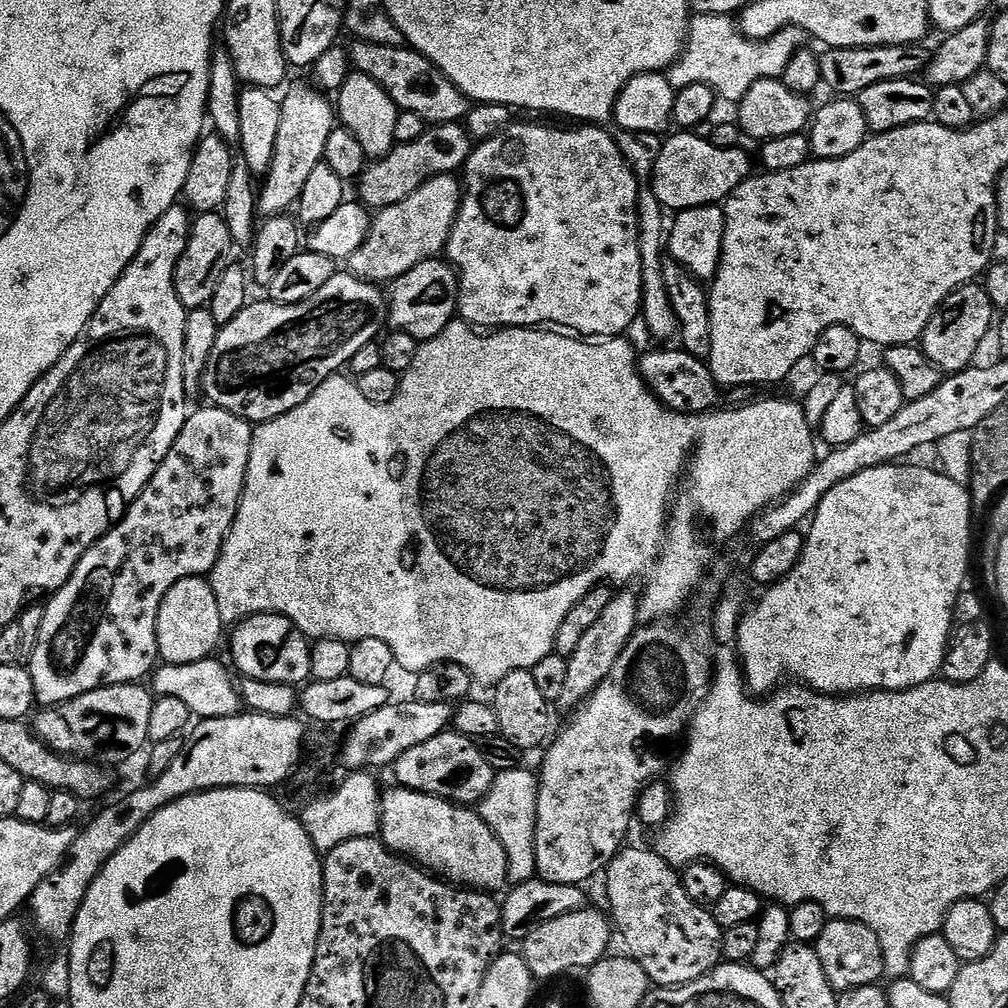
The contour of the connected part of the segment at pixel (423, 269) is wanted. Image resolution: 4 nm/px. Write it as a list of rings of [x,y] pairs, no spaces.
[[[443,259],[423,260],[418,266],[399,276],[397,280],[391,281],[391,288],[387,323],[395,331],[410,334],[417,342],[442,334],[444,327],[451,324],[457,315],[460,298],[458,273]]]

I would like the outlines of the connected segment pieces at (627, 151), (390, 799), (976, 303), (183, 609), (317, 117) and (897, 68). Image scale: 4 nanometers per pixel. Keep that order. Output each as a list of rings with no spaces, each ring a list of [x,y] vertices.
[[[617,129],[613,136],[619,152],[623,155],[627,164],[639,182],[638,202],[636,209],[639,216],[639,250],[642,254],[642,282],[643,298],[641,300],[642,322],[644,320],[647,330],[658,340],[668,342],[679,331],[678,318],[671,306],[670,294],[664,282],[664,247],[666,244],[666,220],[664,224],[665,209],[658,202],[651,185],[653,168],[657,164],[658,154],[661,152],[663,141],[657,133],[653,132],[630,132]]]
[[[392,786],[392,789],[383,793],[380,802],[380,830],[384,845],[397,856],[415,862],[419,867],[451,882],[453,885],[477,892],[496,894],[503,884],[509,883],[508,859],[502,842],[486,826],[480,817],[479,811],[463,804],[456,804],[453,800],[443,800],[430,794],[415,792],[409,788]]]
[[[979,283],[964,284],[957,292],[946,298],[944,305],[933,314],[922,337],[922,351],[929,362],[941,373],[962,372],[973,363],[980,343],[994,328],[994,309],[986,290]]]
[[[191,576],[182,578],[162,598],[162,606],[158,610],[158,622],[156,623],[156,641],[160,651],[159,659],[164,664],[189,664],[190,662],[202,662],[213,655],[212,652],[220,644],[220,639],[225,639],[226,621],[218,610],[216,595],[212,589],[211,583],[205,577]]]
[[[296,84],[285,96],[282,96],[280,113],[282,122],[278,122],[278,142],[274,142],[274,158],[266,179],[258,192],[258,212],[261,217],[282,216],[289,211],[288,207],[295,205],[302,194],[302,186],[310,179],[314,166],[318,166],[324,159],[326,138],[338,127],[338,112],[327,95],[319,87],[308,84]]]
[[[913,42],[902,46],[874,46],[873,48],[830,48],[820,56],[823,87],[840,98],[859,97],[862,90],[878,82],[916,78],[928,67],[929,49],[919,48]]]

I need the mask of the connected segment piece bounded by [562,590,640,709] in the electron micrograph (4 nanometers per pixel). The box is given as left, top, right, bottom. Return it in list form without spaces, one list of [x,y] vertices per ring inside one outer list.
[[[622,590],[613,595],[598,622],[586,632],[585,637],[578,644],[578,649],[567,659],[567,674],[564,676],[562,697],[562,704],[566,707],[575,709],[583,705],[588,697],[594,695],[597,686],[609,676],[614,663],[617,662],[622,650],[629,644],[629,639],[636,631],[640,622],[639,597],[634,592],[632,594],[628,591],[630,590]]]

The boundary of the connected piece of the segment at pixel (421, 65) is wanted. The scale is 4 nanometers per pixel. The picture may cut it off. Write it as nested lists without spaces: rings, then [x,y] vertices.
[[[353,43],[350,48],[350,64],[363,76],[374,78],[382,90],[390,94],[401,112],[418,114],[429,125],[460,122],[469,113],[470,101],[467,96],[442,74],[422,53],[408,46],[387,44]]]

